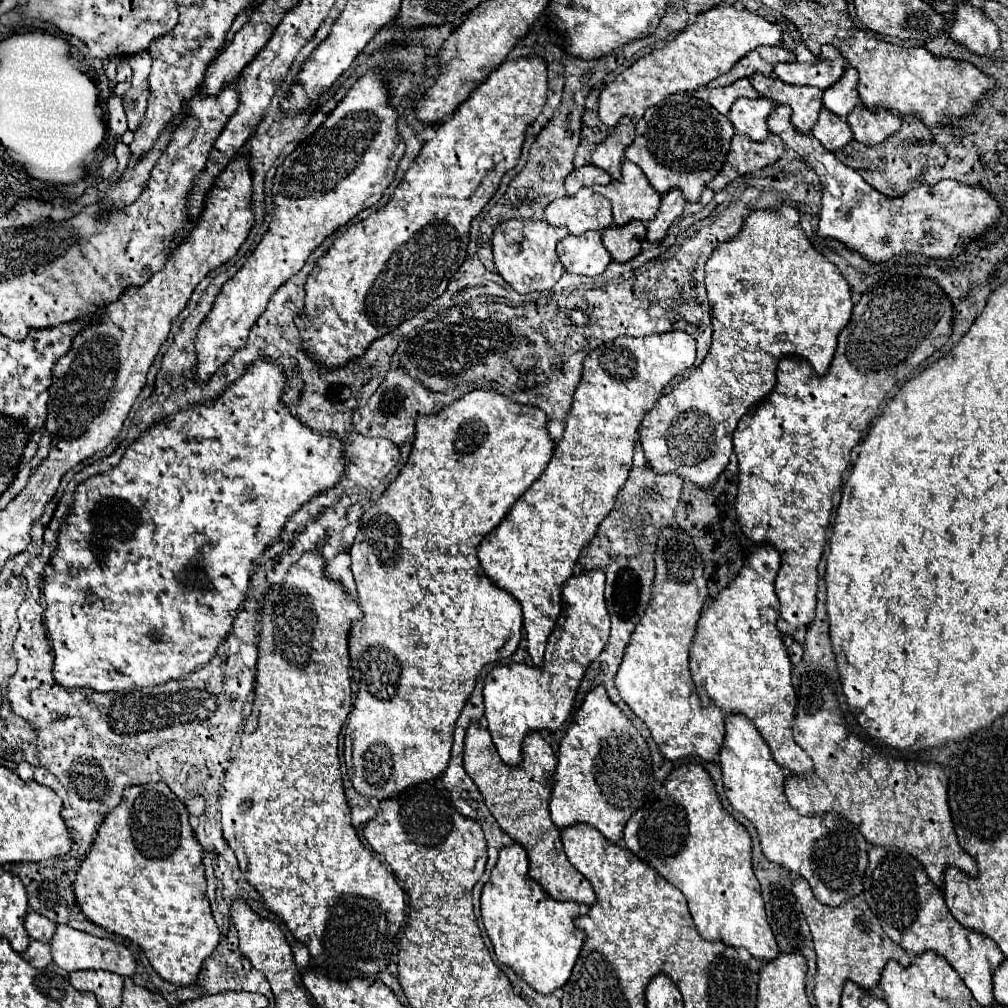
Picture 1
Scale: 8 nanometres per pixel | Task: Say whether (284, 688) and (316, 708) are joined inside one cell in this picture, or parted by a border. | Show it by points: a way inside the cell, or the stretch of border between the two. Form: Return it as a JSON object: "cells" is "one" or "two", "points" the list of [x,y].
{"cells":"one","points":[[311,700]]}

